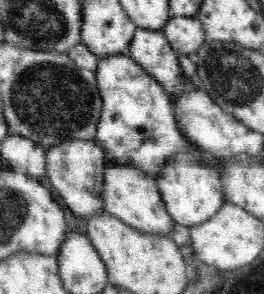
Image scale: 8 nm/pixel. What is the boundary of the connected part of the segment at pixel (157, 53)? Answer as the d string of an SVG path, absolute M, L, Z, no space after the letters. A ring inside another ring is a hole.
M137 28L128 46L130 55L168 92L181 88L178 54L171 48L163 30Z

